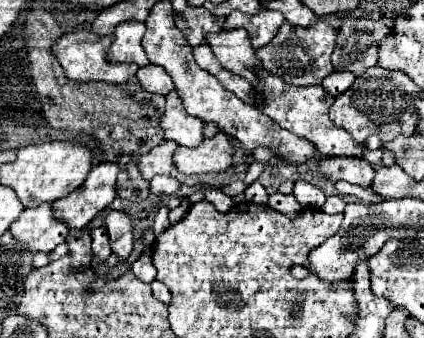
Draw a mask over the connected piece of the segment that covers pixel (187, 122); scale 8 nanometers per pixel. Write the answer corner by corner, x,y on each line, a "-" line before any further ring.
175,91
167,95
165,113
161,117
161,129
163,139
175,141
177,145
197,147
199,143
203,143
203,121
183,111
183,101
179,99
179,95
175,95

